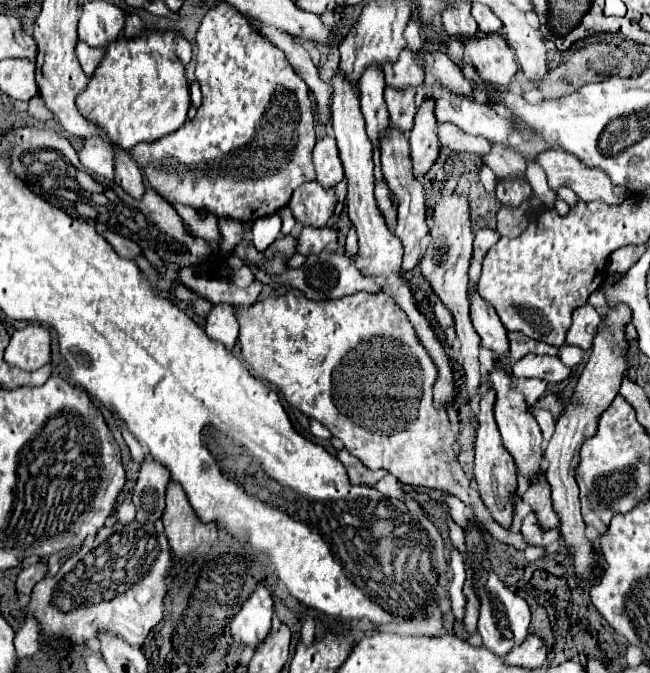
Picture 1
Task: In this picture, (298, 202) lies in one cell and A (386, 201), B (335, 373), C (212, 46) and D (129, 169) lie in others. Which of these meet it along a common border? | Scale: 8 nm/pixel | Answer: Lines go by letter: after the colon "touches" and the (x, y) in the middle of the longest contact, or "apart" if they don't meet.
A: apart
B: apart
C: touches (298, 187)
D: apart

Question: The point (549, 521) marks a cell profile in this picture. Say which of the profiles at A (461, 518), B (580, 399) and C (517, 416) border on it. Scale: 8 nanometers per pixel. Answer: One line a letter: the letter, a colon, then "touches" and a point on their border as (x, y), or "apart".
A: apart
B: touches (551, 499)
C: touches (537, 477)

